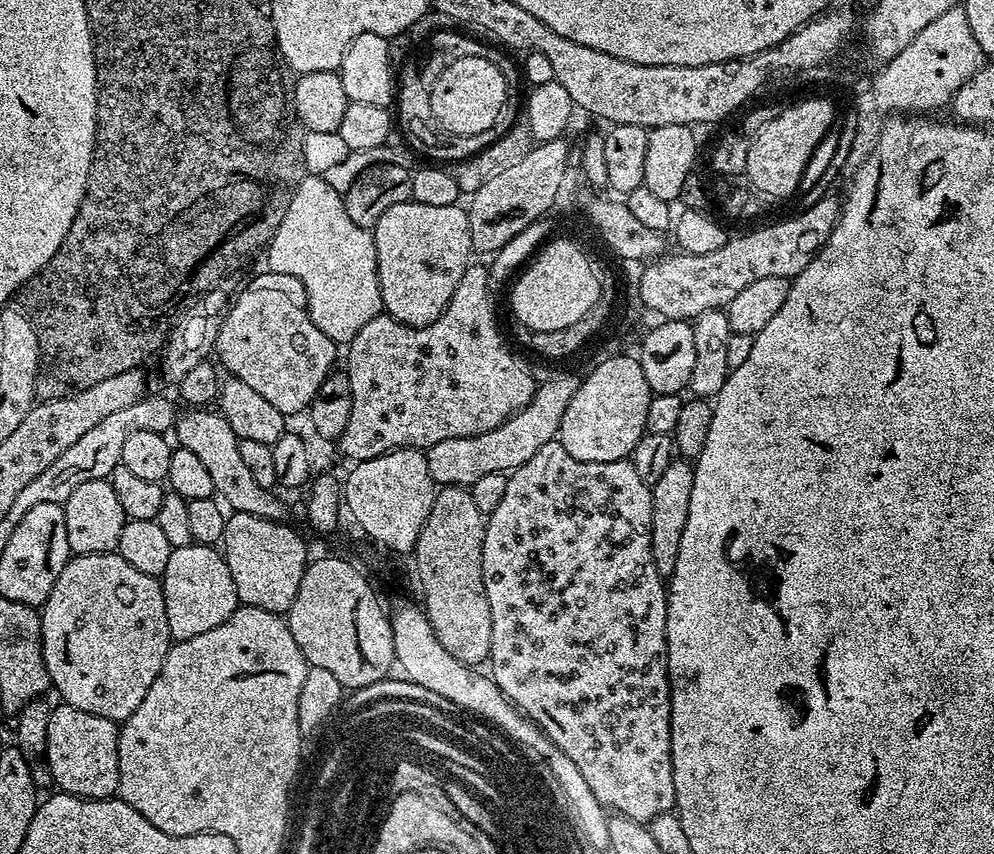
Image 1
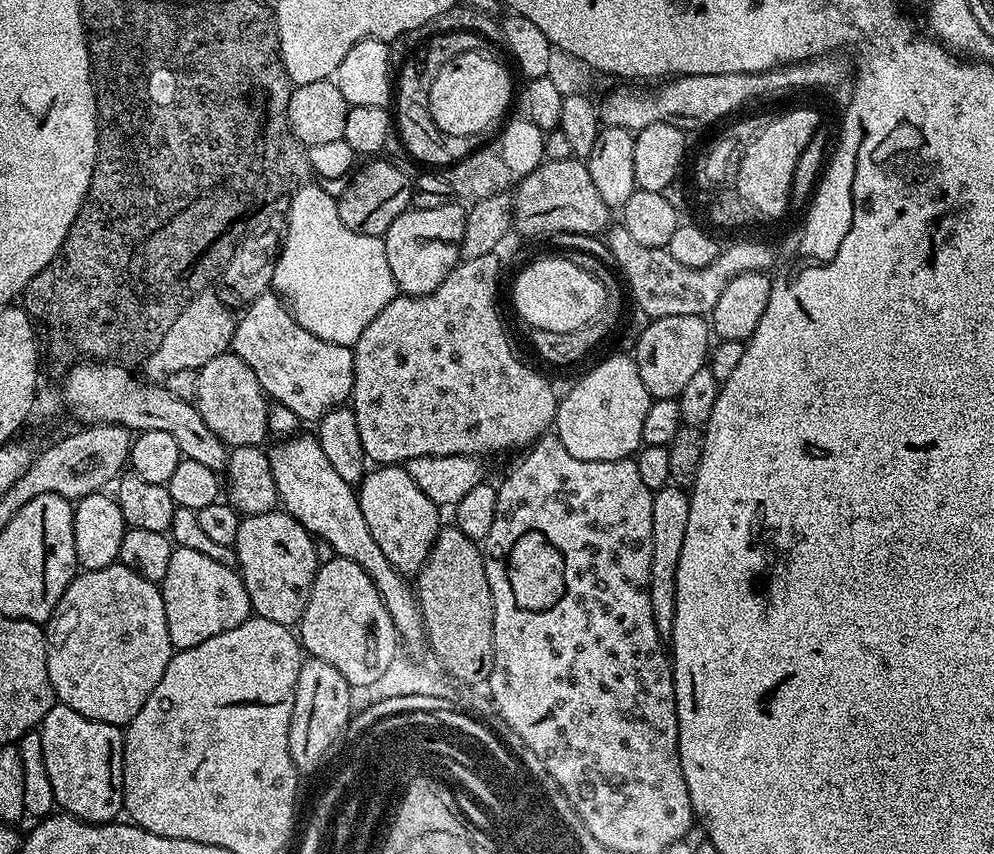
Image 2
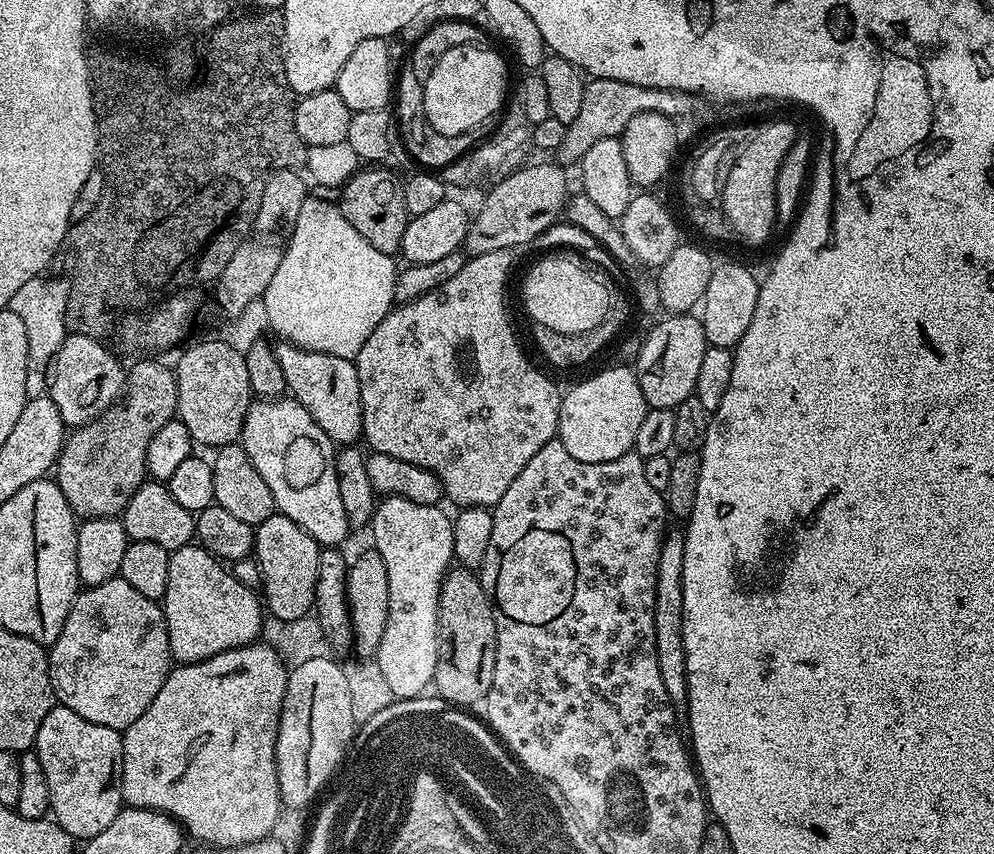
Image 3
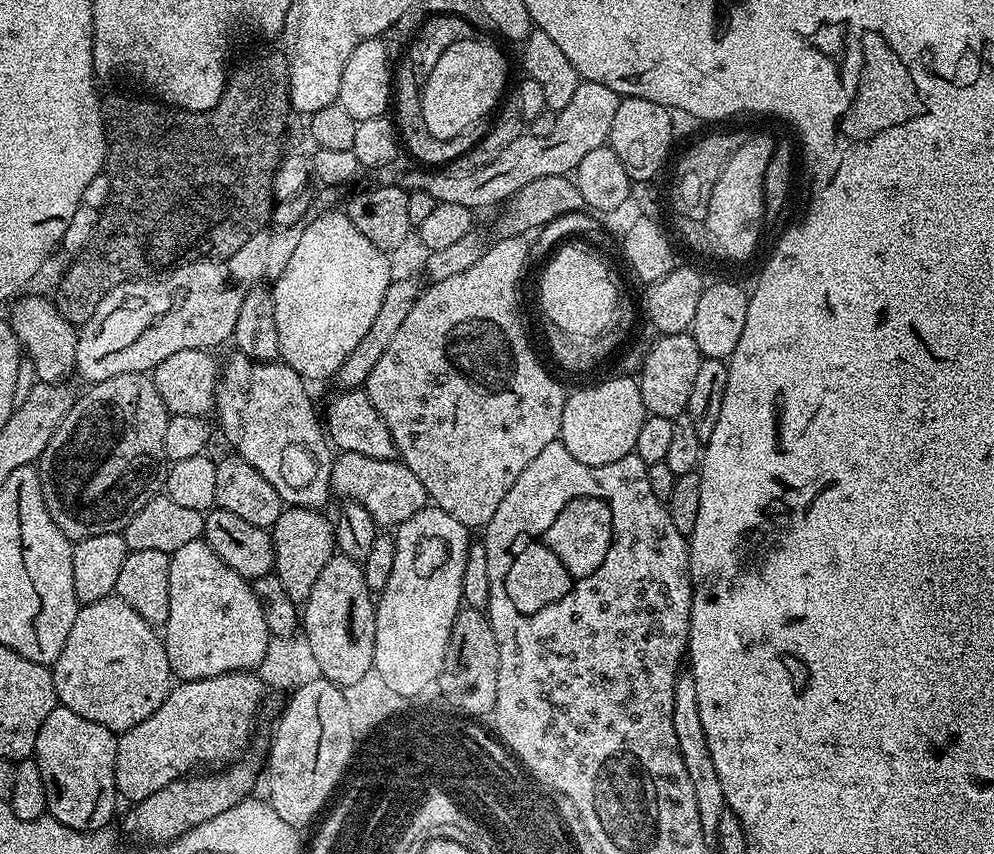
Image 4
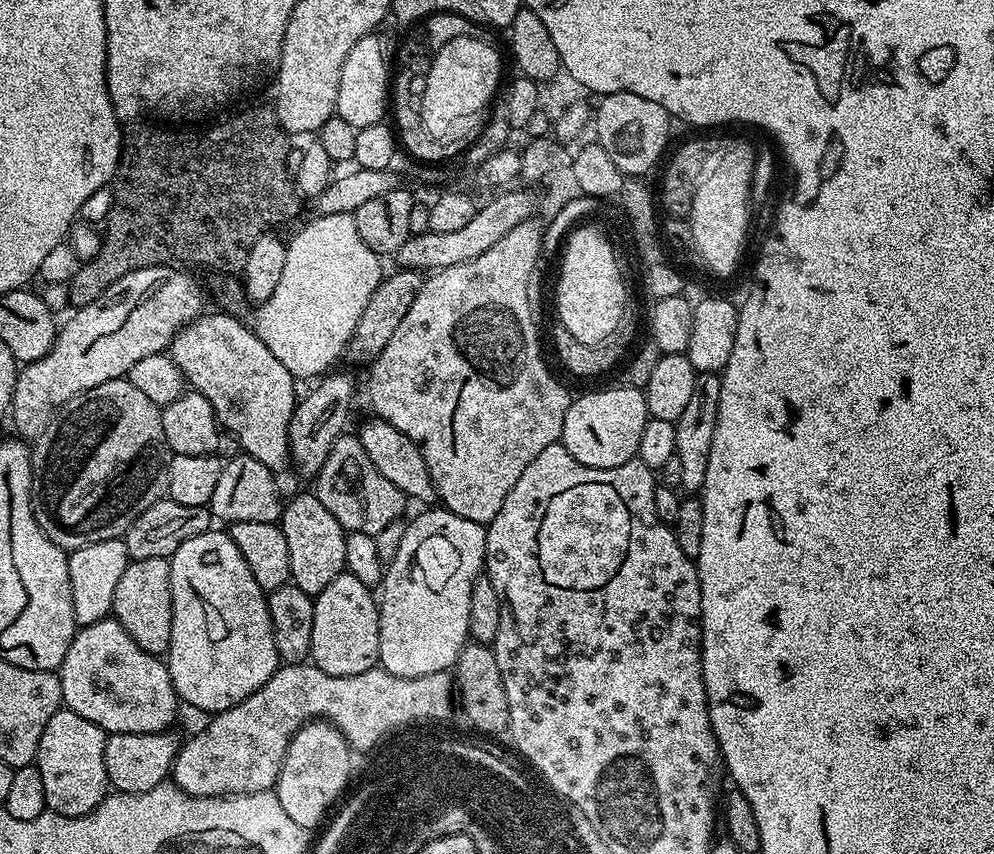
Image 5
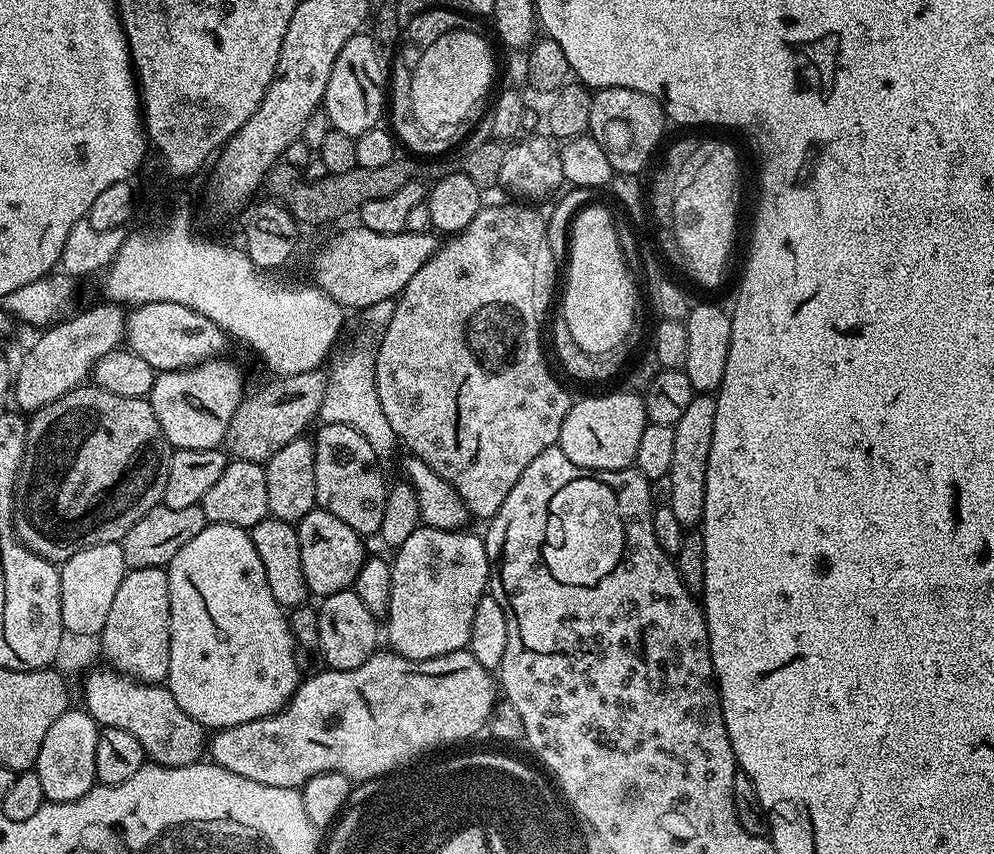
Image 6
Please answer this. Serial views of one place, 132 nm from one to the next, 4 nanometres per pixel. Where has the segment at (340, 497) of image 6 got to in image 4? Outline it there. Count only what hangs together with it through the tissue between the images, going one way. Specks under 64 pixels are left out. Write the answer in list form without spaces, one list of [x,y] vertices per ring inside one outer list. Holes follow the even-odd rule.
[[[340,452],[332,462],[330,483],[333,497],[341,496],[341,501],[362,506],[370,514],[370,518],[374,518],[377,526],[384,527],[385,524],[388,530],[406,522],[406,518],[414,518],[418,510],[427,508],[430,504],[426,486],[422,486],[414,470],[410,470],[399,459],[366,458],[366,454]]]

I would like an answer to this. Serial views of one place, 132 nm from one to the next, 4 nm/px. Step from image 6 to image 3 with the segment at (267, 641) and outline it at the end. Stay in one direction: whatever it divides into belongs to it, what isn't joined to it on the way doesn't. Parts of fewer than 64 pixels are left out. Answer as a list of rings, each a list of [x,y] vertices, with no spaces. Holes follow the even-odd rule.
[[[195,543],[187,544],[186,547],[171,553],[170,578],[166,582],[162,607],[168,627],[172,658],[180,664],[197,664],[214,654],[222,654],[226,650],[234,650],[253,643],[261,635],[261,625],[266,619],[262,611],[261,597],[242,582],[238,582],[235,574],[217,557],[211,556],[205,548]]]

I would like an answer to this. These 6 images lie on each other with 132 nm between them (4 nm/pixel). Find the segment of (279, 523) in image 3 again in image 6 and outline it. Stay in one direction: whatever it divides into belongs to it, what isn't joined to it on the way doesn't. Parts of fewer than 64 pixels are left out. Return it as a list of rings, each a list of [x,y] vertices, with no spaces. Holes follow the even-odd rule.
[[[315,506],[296,524],[298,550],[302,550],[302,574],[313,597],[323,598],[338,591],[346,591],[355,585],[358,570],[366,559],[365,541],[346,522],[334,518],[324,508]]]

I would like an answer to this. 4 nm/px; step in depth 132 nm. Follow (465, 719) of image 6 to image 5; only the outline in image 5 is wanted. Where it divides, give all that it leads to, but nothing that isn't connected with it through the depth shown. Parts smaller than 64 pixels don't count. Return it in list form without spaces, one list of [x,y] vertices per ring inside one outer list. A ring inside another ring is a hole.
[[[303,662],[290,664],[285,663],[283,666],[277,668],[275,674],[267,680],[258,690],[254,690],[254,694],[250,694],[250,698],[246,698],[242,702],[233,704],[230,710],[225,712],[215,713],[211,717],[212,720],[205,726],[201,732],[196,732],[188,741],[179,745],[176,753],[176,760],[172,764],[172,771],[170,773],[171,783],[175,784],[177,788],[181,788],[186,794],[191,796],[245,796],[246,794],[254,794],[255,792],[269,791],[275,785],[280,767],[282,766],[282,758],[286,758],[286,750],[290,746],[292,736],[304,723],[317,718],[326,720],[333,724],[336,729],[341,732],[345,740],[355,741],[359,745],[372,744],[373,740],[382,738],[383,736],[392,733],[395,727],[401,725],[401,721],[408,720],[408,717],[425,716],[425,715],[440,715],[441,712],[447,708],[448,696],[454,692],[454,680],[448,672],[439,672],[438,674],[426,674],[422,678],[398,678],[394,674],[385,672],[383,668],[375,666],[372,669],[366,670],[365,673],[356,674],[353,677],[330,677],[322,672],[322,670],[315,667],[311,662]]]

